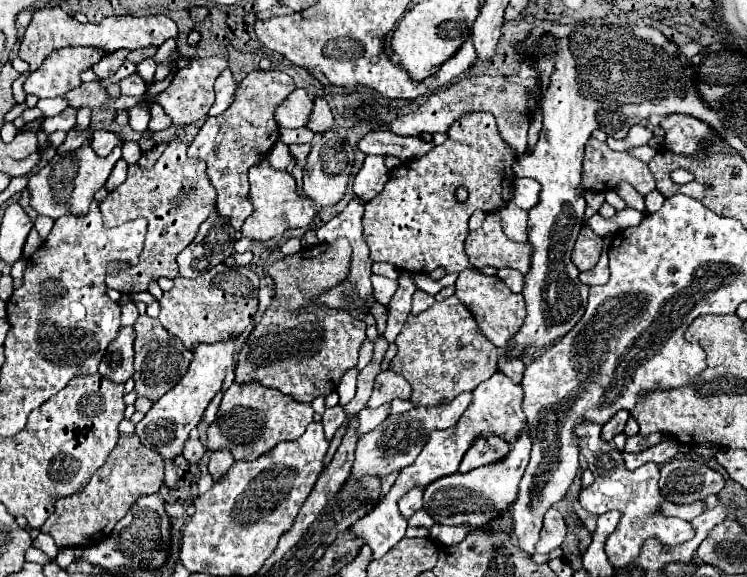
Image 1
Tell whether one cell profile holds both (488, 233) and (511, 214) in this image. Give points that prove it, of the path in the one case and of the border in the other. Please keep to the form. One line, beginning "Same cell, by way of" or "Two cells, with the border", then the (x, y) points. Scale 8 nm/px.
Two cells, with the border (499, 210), (501, 226), (506, 237), (510, 241), (515, 241), (515, 244), (527, 242)

